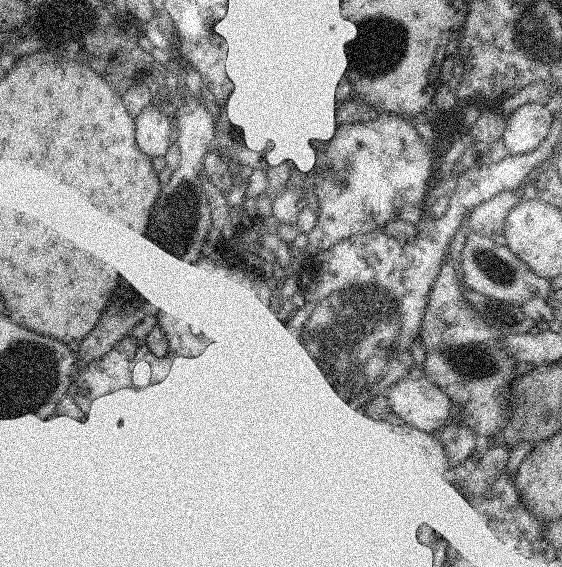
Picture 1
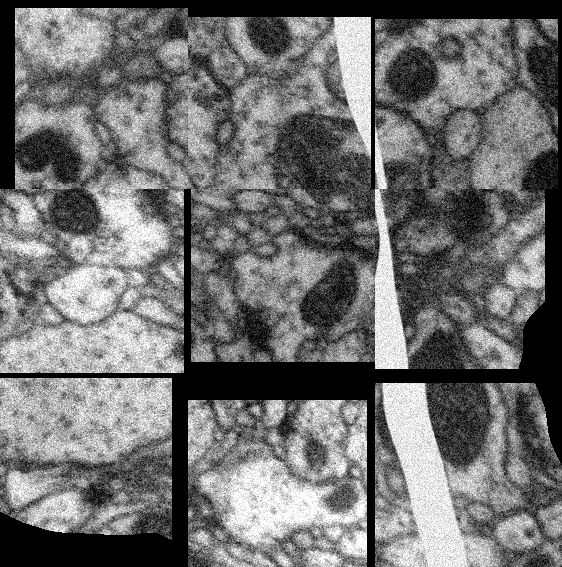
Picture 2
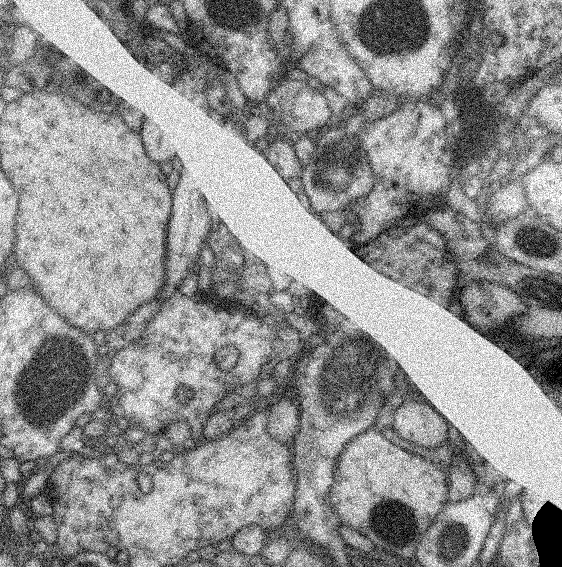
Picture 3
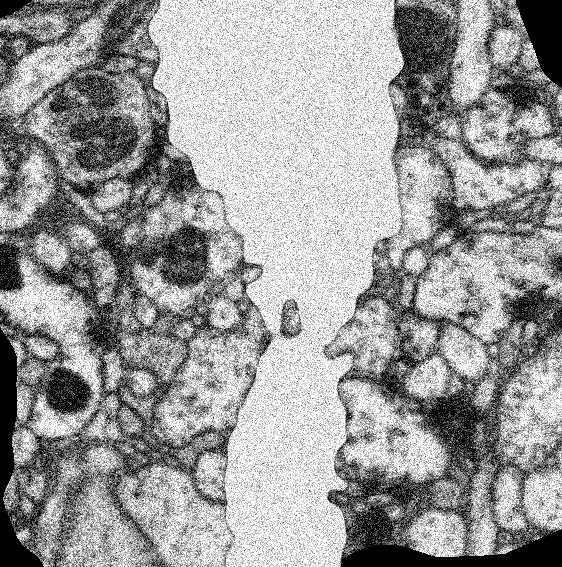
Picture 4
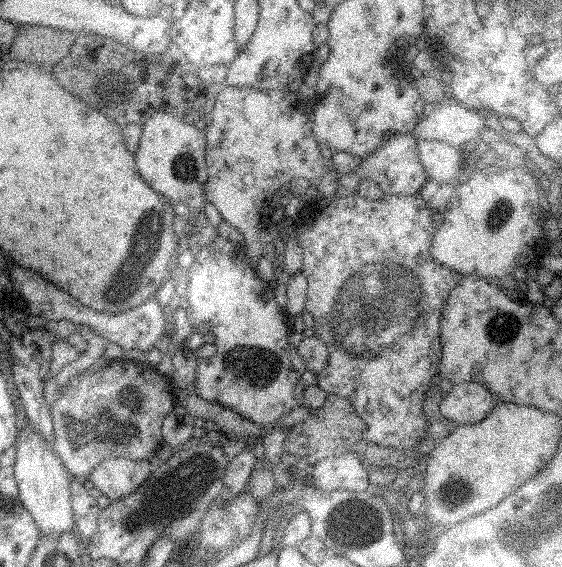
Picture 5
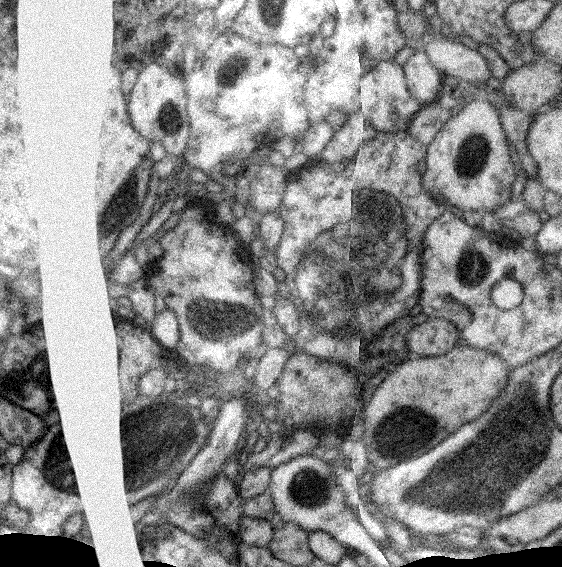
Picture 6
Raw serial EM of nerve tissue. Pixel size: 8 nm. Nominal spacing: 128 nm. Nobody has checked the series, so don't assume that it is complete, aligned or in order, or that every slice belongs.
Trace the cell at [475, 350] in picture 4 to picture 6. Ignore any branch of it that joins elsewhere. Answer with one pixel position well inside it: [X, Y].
[449, 58]

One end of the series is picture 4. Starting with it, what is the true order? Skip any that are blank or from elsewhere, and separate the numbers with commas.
4, 5, 6, 2, 1, 3

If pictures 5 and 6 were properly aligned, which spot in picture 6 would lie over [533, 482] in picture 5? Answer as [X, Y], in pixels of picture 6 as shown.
[494, 422]

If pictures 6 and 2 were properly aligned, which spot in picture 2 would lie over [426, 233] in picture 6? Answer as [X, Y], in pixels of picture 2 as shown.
[338, 102]

